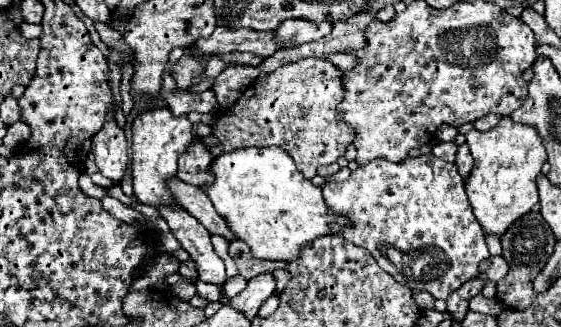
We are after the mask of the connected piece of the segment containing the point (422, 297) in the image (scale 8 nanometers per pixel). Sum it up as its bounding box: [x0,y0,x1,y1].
[415,292,435,310]

